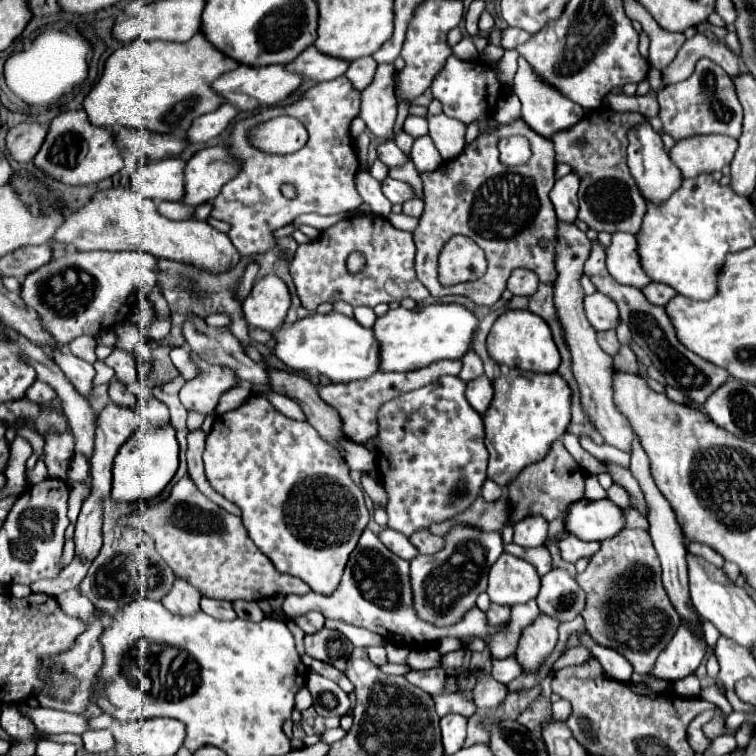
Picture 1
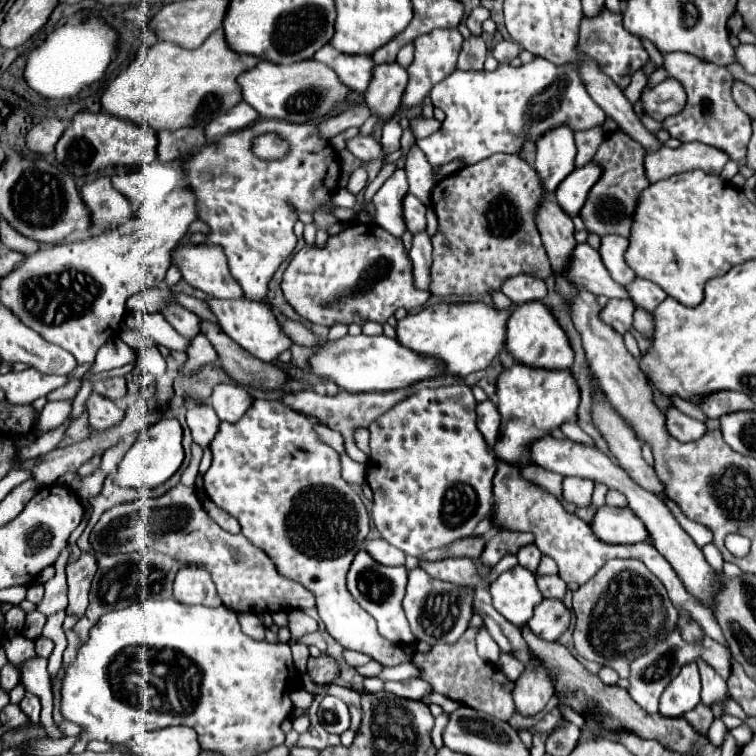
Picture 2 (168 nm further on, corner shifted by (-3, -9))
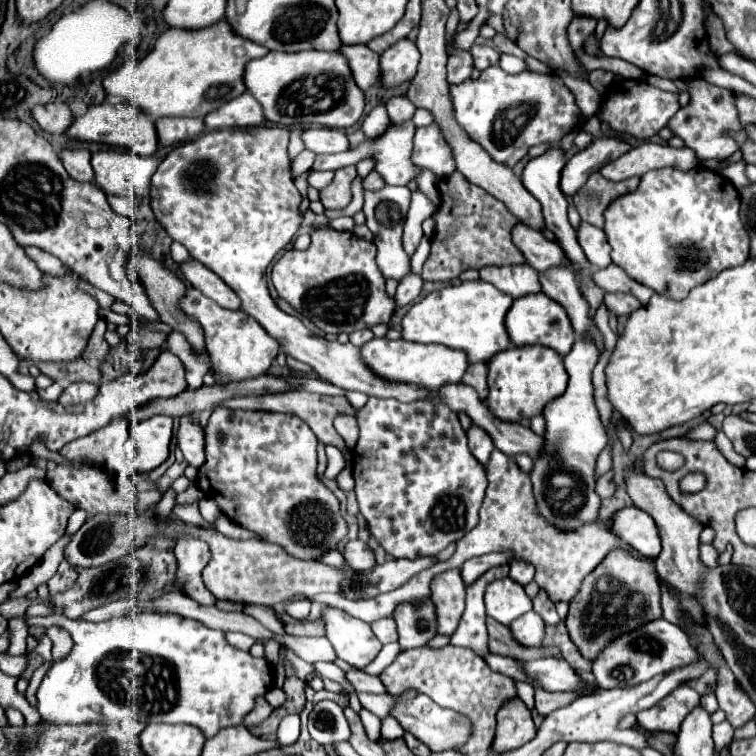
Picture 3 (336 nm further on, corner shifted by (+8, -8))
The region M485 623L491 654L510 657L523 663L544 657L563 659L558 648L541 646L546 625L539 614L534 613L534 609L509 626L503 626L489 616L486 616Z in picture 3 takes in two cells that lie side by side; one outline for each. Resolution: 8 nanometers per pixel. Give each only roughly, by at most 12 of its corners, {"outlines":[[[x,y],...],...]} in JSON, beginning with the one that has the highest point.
{"outlines":[[[534,609],[509,624],[514,641],[542,645],[544,621]],[[486,616],[488,650],[523,663],[563,659],[556,647],[525,647]]]}

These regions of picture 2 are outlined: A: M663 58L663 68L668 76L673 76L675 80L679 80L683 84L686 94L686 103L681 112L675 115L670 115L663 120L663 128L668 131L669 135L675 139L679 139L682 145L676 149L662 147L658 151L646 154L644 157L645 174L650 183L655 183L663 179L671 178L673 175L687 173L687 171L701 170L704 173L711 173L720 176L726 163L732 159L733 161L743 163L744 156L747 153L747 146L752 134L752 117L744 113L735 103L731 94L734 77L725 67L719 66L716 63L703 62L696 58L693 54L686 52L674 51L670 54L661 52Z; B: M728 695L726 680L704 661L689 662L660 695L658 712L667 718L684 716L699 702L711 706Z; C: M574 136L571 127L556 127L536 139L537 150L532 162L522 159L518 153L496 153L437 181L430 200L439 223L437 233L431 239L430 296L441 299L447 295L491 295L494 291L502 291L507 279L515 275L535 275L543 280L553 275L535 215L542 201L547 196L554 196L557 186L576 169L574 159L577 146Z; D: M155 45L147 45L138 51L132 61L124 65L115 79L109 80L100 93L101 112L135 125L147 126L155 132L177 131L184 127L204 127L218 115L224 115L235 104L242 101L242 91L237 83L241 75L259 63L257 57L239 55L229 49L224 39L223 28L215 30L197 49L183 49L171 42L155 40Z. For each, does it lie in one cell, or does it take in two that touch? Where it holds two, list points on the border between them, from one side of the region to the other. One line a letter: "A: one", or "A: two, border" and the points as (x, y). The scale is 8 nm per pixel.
A: two, border (682, 143), (685, 140), (699, 140), (724, 150), (730, 158)
B: two, border (696, 662), (701, 683), (700, 701)
C: two, border (532, 161), (534, 169), (542, 180), (548, 195)
D: one

